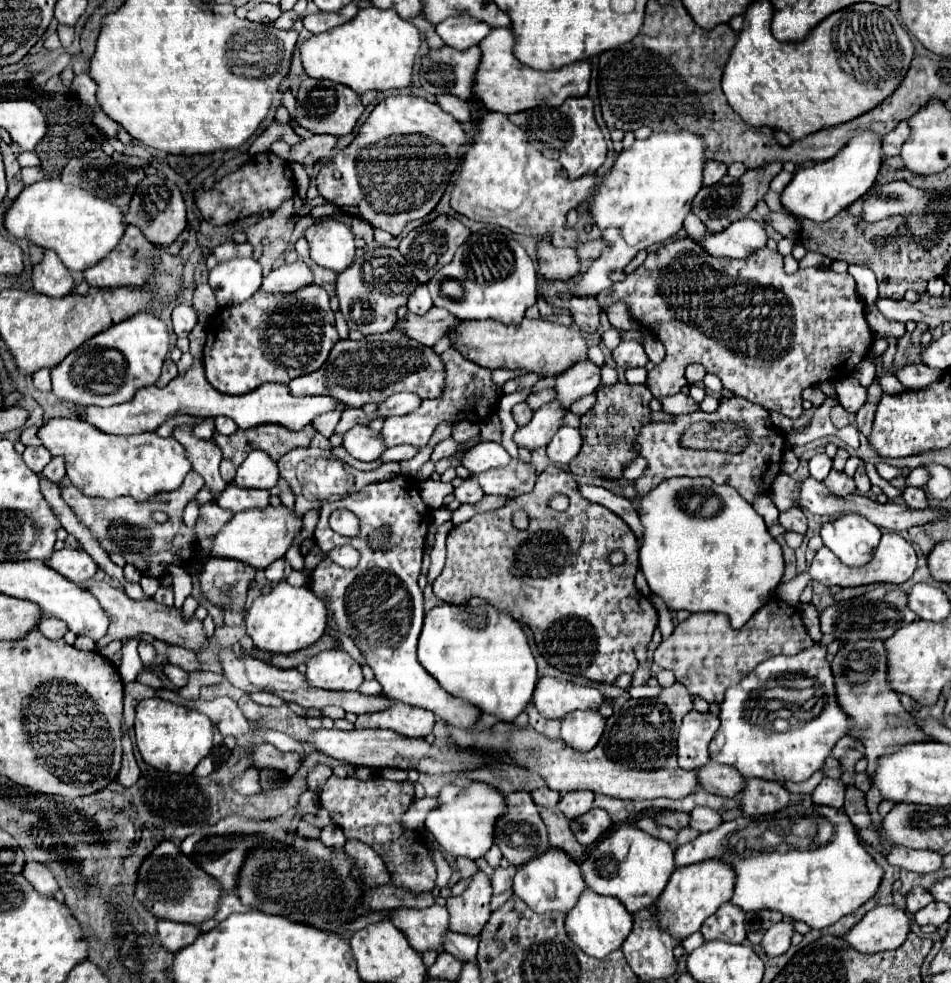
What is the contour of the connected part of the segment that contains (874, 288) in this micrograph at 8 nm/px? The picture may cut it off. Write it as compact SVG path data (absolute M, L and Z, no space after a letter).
M850 266L848 272L856 280L856 286L858 286L858 292L860 292L862 300L866 304L874 304L876 298L878 298L878 284L876 284L874 272L866 266Z

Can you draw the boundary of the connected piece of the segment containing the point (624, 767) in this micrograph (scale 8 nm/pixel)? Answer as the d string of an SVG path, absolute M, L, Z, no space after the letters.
M680 682L662 688L656 698L630 698L608 718L602 740L588 752L578 752L566 746L562 740L548 740L532 728L514 728L506 722L484 732L470 732L454 726L448 726L448 730L450 738L458 746L492 748L498 756L502 750L502 756L510 756L520 768L538 772L548 782L548 788L560 794L572 790L592 790L620 800L680 800L700 788L698 772L686 772L678 768L676 762L678 726L690 710L694 710L692 696Z

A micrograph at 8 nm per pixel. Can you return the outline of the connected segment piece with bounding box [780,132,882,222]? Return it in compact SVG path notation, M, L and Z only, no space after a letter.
M860 132L834 158L818 162L812 168L800 168L794 174L792 182L780 194L780 204L784 206L786 212L798 218L808 218L814 222L830 220L872 188L880 166L882 166L882 138L872 132Z

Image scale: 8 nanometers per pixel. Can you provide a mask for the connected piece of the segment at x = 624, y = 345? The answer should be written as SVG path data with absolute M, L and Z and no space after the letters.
M624 340L618 344L618 348L612 352L614 356L614 362L618 364L618 368L638 368L638 366L646 366L648 362L648 356L642 348L640 342L636 340Z

